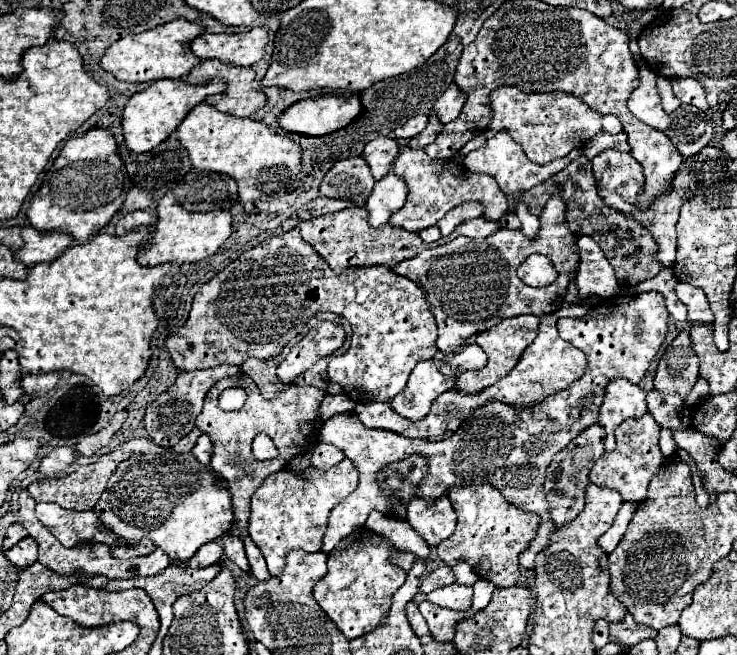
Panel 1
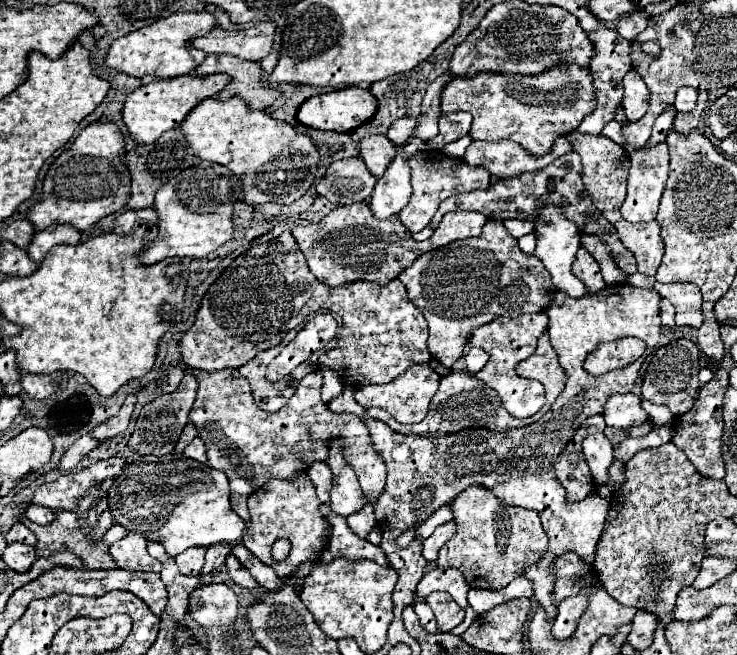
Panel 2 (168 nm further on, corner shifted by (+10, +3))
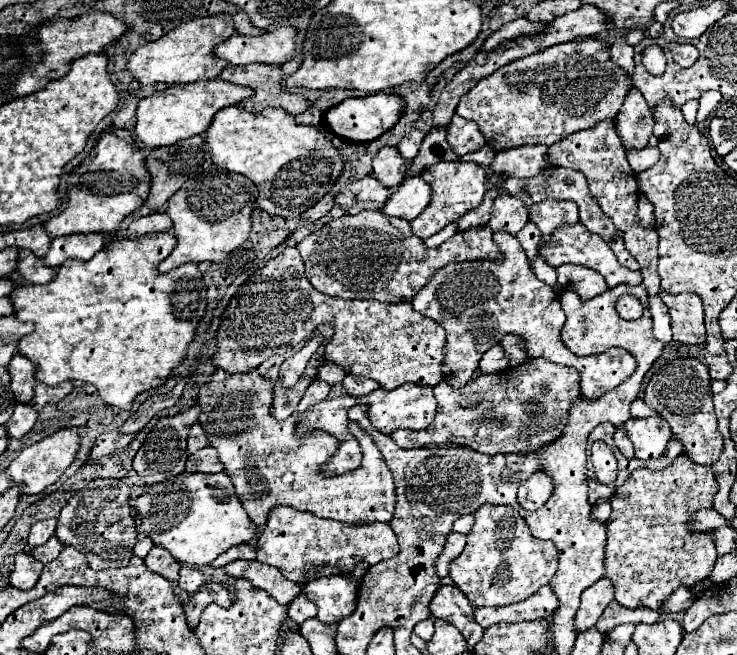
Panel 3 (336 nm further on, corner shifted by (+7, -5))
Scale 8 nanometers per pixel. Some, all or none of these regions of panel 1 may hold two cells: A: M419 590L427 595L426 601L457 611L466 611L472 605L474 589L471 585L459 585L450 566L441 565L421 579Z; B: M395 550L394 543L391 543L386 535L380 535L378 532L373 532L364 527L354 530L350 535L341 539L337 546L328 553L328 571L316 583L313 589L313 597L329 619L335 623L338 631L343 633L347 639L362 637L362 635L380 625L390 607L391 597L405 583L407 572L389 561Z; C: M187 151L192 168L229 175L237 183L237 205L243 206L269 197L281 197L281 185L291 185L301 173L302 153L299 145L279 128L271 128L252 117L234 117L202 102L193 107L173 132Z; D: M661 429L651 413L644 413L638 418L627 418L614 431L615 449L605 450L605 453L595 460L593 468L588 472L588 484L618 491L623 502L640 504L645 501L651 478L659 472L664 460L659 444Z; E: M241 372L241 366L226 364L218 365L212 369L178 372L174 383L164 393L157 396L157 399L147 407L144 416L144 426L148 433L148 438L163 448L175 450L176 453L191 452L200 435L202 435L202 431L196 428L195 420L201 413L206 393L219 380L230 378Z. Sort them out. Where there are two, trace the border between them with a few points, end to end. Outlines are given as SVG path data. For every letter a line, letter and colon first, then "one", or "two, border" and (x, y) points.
A: two, border (455, 582), (438, 586), (426, 594)
B: one
C: one
D: one
E: two, border (195, 428), (181, 437), (170, 448)

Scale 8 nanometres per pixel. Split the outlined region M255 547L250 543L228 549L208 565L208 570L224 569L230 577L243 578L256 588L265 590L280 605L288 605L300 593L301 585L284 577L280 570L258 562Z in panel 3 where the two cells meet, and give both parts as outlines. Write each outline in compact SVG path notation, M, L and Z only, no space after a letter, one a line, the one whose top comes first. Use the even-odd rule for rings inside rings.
M246 543L230 548L227 552L224 552L223 555L218 556L216 560L213 560L213 562L208 565L208 570L211 571L218 568L224 569L224 566L226 566L226 564L238 559L255 560L255 547L252 546L250 543Z
M238 559L224 566L225 574L243 578L256 588L265 590L280 605L288 605L300 593L301 585L284 577L280 570L258 562L258 560Z

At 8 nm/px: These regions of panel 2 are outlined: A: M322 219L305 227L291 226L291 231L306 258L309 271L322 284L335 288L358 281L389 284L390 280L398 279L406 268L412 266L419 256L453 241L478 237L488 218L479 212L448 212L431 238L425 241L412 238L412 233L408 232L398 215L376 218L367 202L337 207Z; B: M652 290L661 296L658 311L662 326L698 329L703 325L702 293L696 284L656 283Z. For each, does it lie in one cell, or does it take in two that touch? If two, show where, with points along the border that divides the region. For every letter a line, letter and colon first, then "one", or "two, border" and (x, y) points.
A: one
B: two, border (661, 299), (665, 298), (674, 307), (674, 323), (676, 326)

